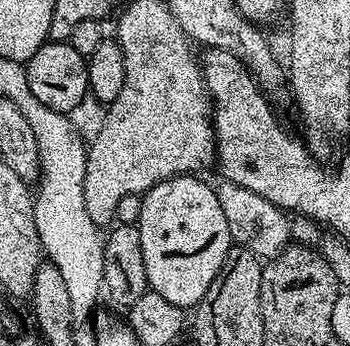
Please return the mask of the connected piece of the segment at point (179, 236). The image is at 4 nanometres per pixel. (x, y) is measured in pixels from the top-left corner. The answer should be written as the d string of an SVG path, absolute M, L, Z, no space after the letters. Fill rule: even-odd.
M191 174L163 180L145 191L135 225L139 244L143 244L149 289L176 306L196 307L207 288L211 288L211 280L215 280L219 268L223 268L230 246L234 245L216 189L208 186L201 176Z

